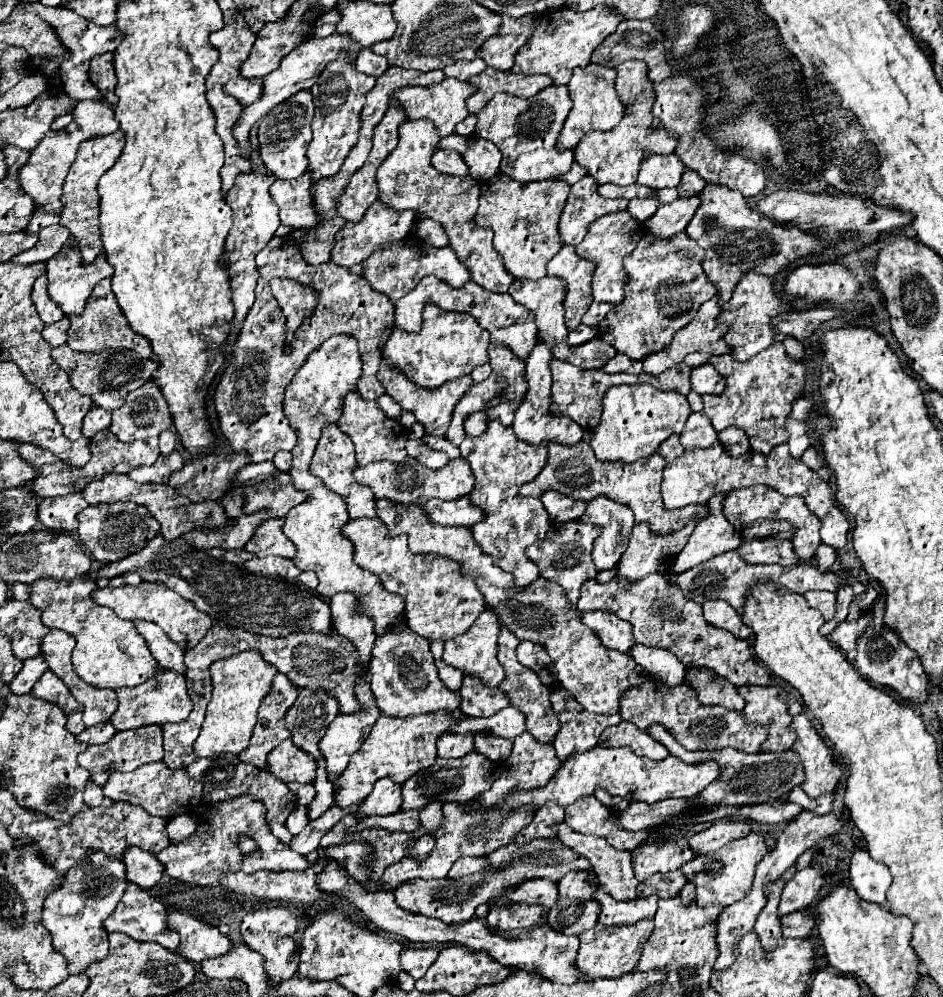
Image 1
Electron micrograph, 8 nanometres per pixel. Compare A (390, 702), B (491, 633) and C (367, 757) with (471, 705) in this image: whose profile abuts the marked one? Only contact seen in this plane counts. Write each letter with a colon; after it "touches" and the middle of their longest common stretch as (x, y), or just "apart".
A: touches (461, 698)
B: touches (479, 680)
C: touches (489, 716)

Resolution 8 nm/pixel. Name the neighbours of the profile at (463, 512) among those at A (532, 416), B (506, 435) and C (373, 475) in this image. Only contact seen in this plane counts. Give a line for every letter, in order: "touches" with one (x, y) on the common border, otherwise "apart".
A: apart
B: touches (478, 508)
C: touches (445, 499)

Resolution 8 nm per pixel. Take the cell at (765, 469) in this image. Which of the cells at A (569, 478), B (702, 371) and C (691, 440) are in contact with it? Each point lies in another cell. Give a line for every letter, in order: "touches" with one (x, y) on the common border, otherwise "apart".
A: touches (664, 503)
B: apart
C: touches (701, 448)

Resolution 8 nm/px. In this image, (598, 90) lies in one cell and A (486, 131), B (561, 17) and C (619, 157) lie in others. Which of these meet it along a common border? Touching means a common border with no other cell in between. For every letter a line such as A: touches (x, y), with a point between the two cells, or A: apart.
A: touches (564, 122)
B: touches (575, 68)
C: touches (620, 119)

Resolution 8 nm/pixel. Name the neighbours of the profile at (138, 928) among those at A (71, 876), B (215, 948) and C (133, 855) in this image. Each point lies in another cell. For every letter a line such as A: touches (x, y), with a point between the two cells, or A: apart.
A: touches (115, 908)
B: touches (176, 930)
C: touches (138, 885)

